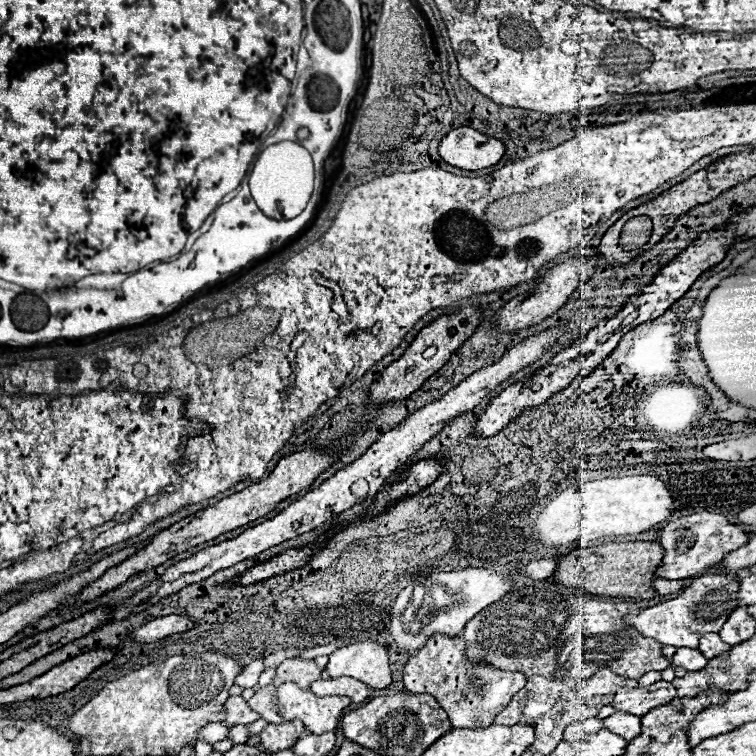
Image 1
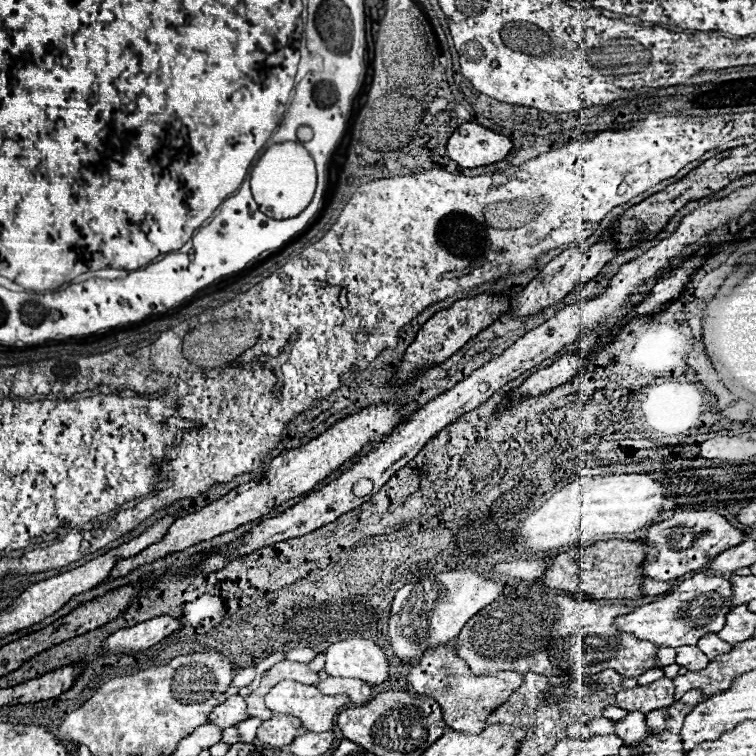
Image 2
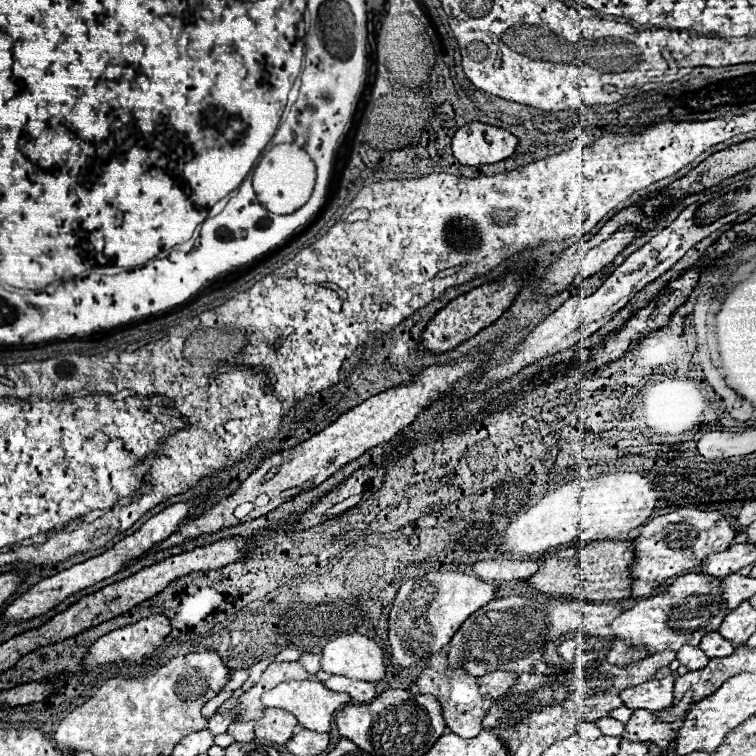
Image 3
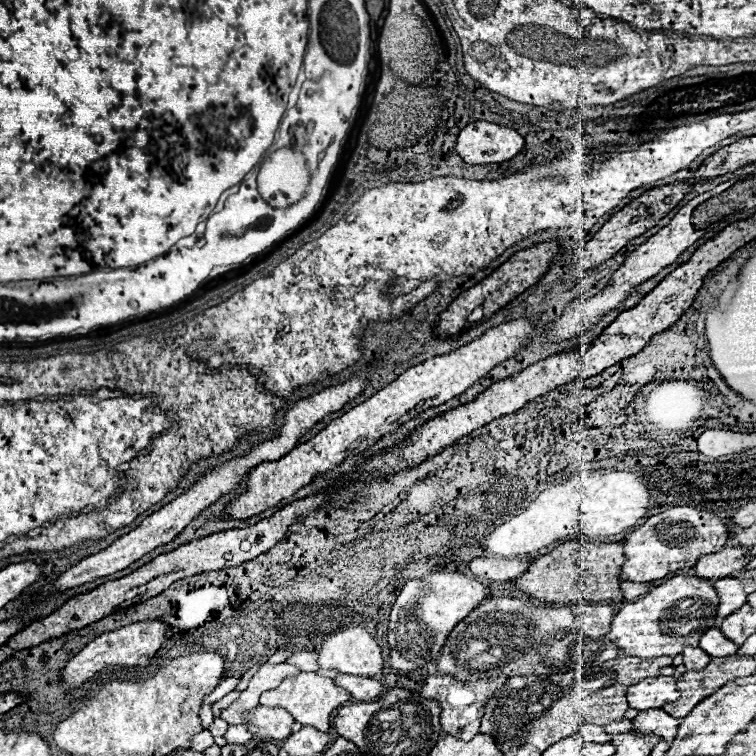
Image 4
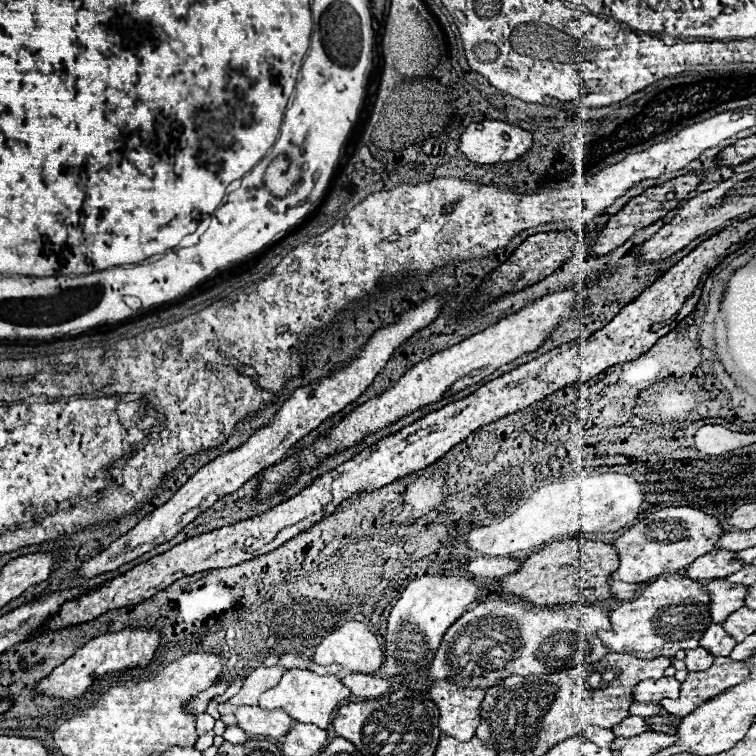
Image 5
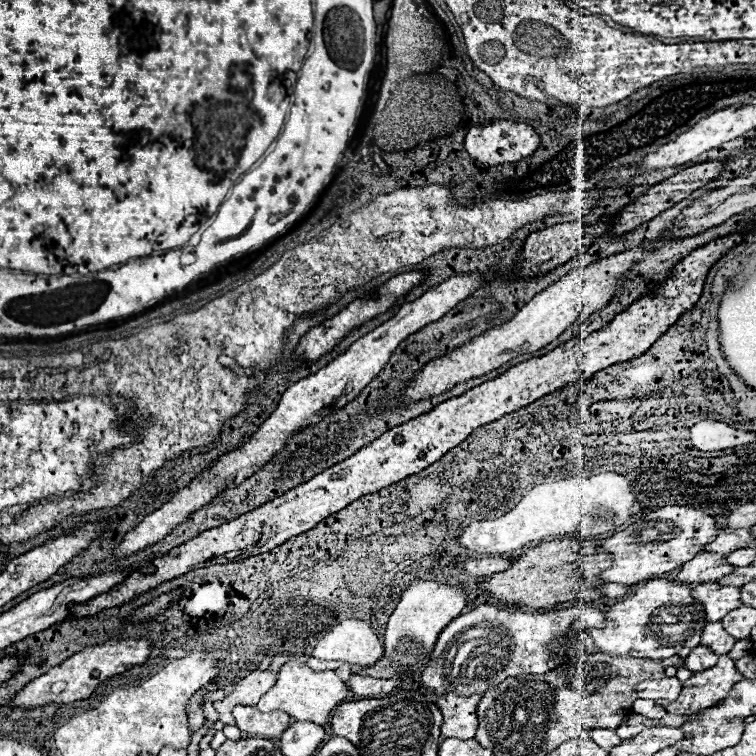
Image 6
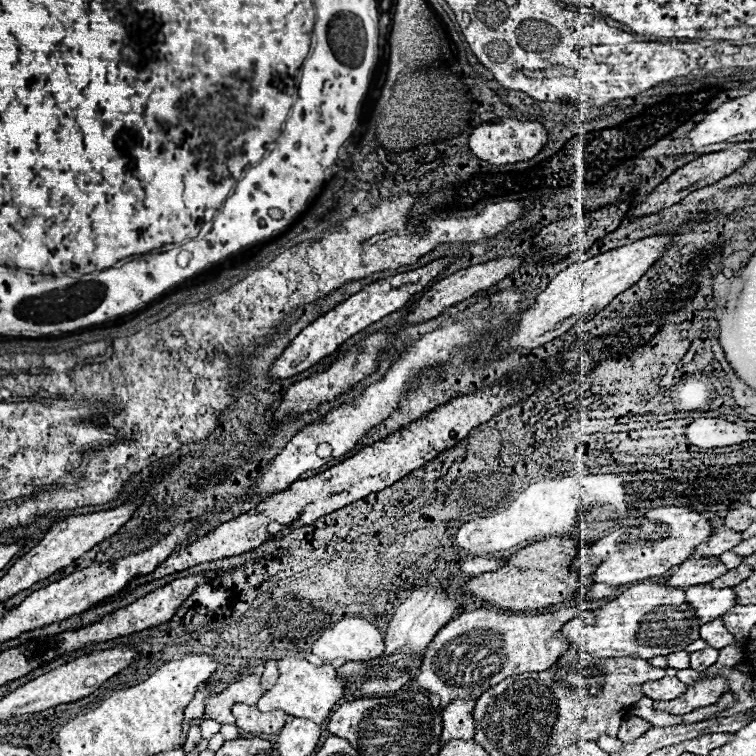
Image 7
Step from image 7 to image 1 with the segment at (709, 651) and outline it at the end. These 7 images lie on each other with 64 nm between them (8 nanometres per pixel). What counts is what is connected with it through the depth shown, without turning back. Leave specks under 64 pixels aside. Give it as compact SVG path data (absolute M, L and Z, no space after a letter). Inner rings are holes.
M678 648L672 658L672 666L682 666L686 670L700 670L706 666L706 662L708 660L696 648Z

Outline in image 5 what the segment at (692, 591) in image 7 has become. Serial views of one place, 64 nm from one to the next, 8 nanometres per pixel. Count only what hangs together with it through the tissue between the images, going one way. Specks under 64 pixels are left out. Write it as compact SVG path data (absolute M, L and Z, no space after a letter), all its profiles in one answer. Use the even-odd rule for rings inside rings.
M716 580L706 584L706 592L710 596L710 618L714 624L724 622L728 614L744 606L744 594L746 594L744 584L730 584L724 580Z

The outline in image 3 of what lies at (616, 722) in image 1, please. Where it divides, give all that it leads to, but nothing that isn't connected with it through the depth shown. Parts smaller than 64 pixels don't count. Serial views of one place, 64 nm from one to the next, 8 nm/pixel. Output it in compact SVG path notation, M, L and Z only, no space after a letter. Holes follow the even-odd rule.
M634 712L626 722L624 738L628 740L654 740L662 752L668 750L674 736L670 722L662 722L654 712Z

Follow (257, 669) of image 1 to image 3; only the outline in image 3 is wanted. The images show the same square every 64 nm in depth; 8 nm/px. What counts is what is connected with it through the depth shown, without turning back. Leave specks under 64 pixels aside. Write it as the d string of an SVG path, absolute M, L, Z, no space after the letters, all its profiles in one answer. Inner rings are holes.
M238 670L238 672L234 672L234 674L230 676L230 680L226 682L226 686L224 686L222 690L226 690L226 692L238 690L238 688L246 682L246 678L248 678L248 672L246 672L246 670Z

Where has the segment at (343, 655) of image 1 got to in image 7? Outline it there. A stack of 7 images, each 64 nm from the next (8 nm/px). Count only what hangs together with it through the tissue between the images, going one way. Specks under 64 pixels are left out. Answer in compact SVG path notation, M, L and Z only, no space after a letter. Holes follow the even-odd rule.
M346 616L314 642L312 652L324 660L370 660L384 652L384 638L368 620Z

